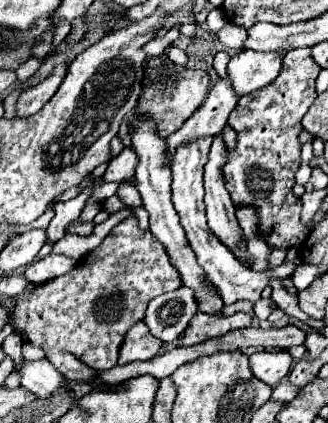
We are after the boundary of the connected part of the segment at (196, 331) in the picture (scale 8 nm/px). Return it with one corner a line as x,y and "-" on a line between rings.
239,312
235,316
219,316
219,318
209,318
207,314
195,314
195,320
191,320
191,326
187,326
183,340
179,346
195,346
199,342
205,342
205,338
215,338
223,336
231,330
237,328
247,328
251,326
251,316

